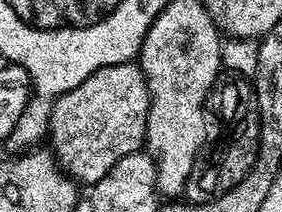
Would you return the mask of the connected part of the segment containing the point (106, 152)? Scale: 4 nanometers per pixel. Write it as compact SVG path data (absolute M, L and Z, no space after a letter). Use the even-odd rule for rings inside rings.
M136 61L120 62L95 71L83 84L61 94L49 117L48 137L57 163L78 183L103 180L123 156L138 153L145 144L149 90Z

